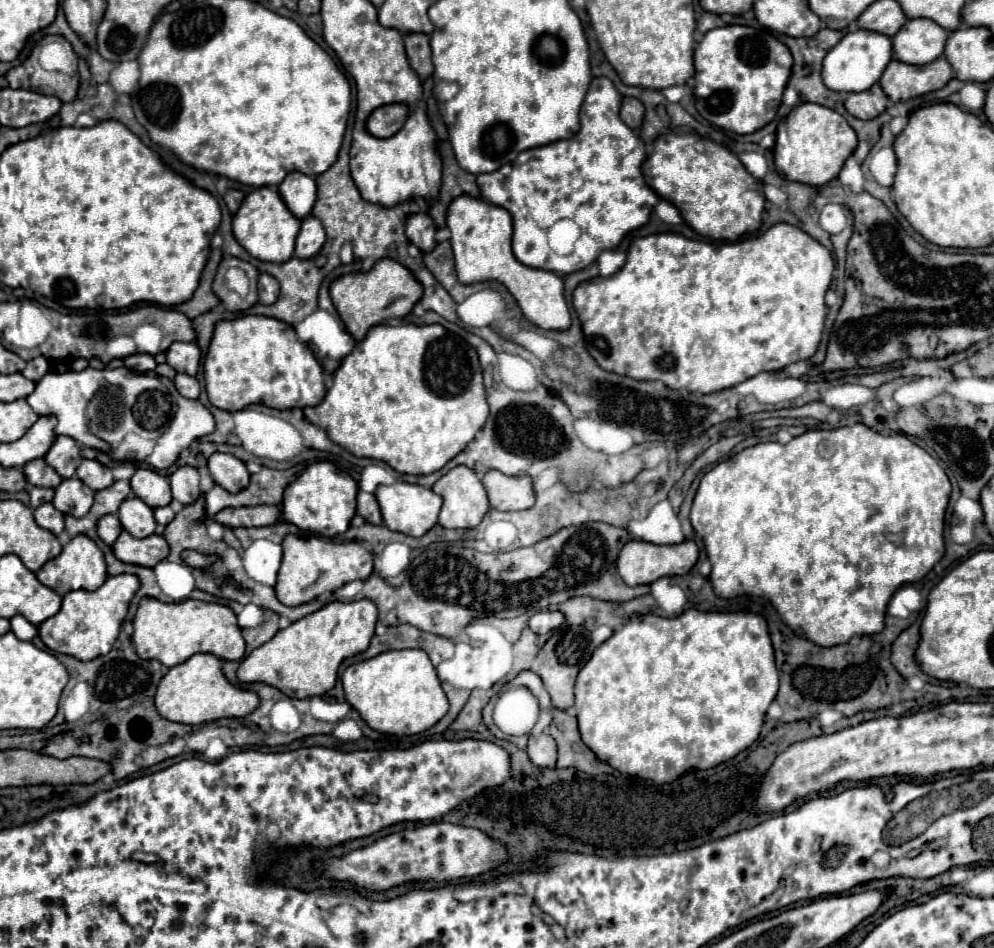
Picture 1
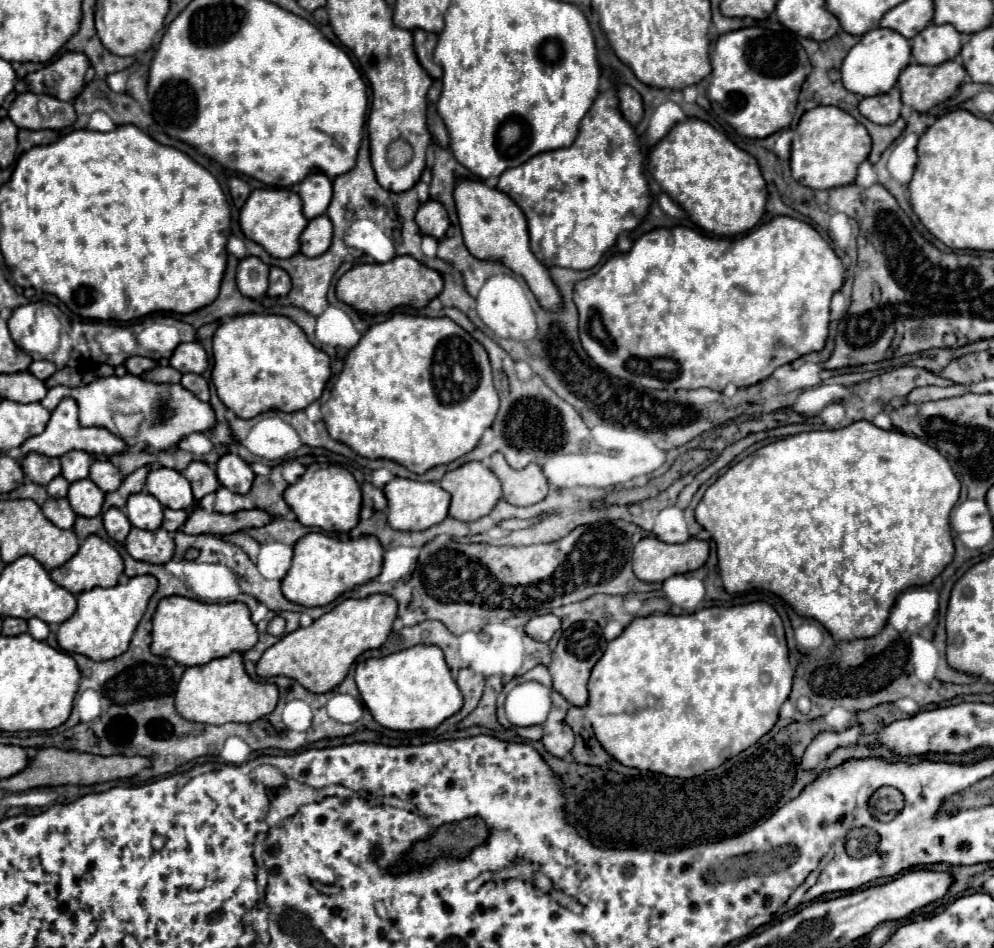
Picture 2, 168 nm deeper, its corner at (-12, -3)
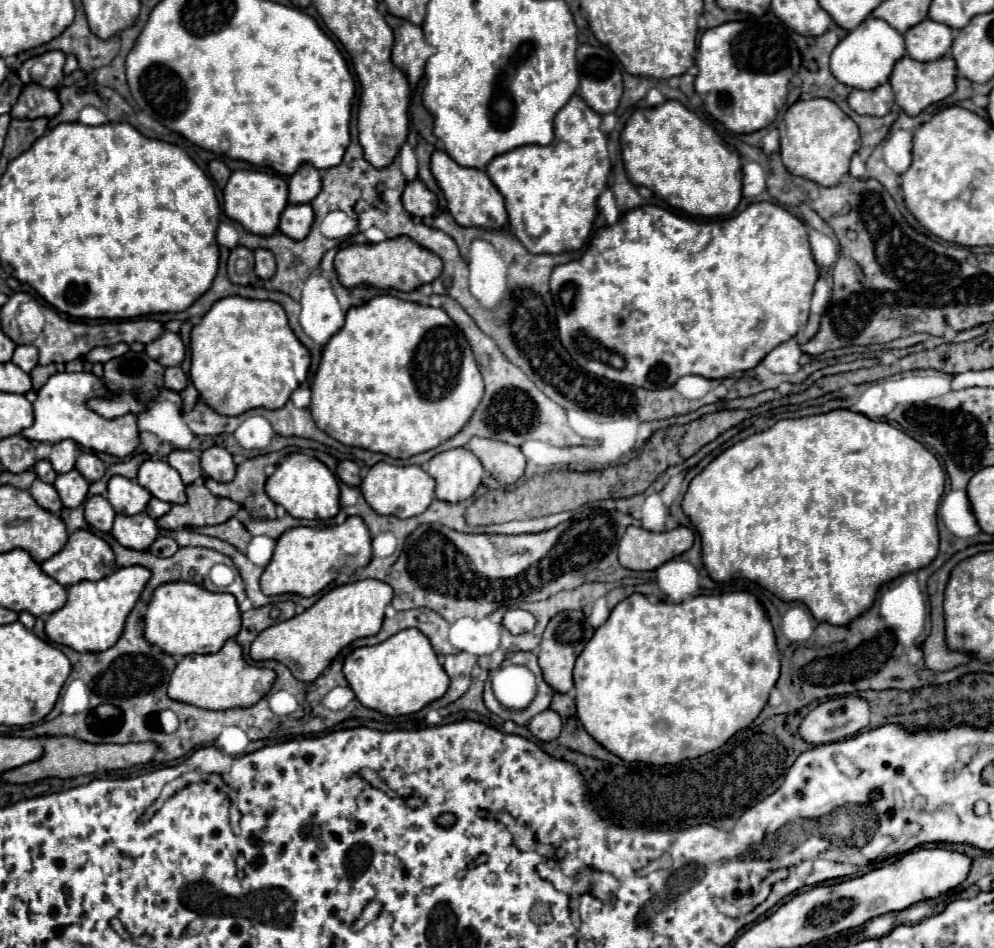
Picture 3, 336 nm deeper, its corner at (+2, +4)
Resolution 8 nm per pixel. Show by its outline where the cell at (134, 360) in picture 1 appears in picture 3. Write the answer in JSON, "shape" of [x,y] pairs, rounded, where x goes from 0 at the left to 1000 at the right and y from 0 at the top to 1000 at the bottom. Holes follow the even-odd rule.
{"shape":[[[117,362],[111,366],[95,366],[85,379],[91,383],[109,383],[111,379],[123,377],[129,372],[129,364],[127,362]]]}

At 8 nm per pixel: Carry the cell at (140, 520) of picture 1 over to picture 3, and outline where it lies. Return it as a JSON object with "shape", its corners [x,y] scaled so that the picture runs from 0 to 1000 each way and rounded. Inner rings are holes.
{"shape":[[[113,503],[109,507],[109,518],[107,518],[107,526],[113,531],[115,539],[121,543],[139,543],[147,537],[149,528],[151,528],[151,520],[147,516],[143,516],[143,512],[139,512],[139,507],[135,505],[127,505],[127,503]]]}

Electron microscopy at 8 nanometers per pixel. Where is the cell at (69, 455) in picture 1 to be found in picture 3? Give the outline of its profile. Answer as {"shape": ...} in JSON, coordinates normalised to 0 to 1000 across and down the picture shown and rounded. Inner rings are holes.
{"shape":[[[60,465],[52,472],[48,486],[52,488],[56,499],[68,499],[74,495],[78,482],[78,469],[74,465]]]}

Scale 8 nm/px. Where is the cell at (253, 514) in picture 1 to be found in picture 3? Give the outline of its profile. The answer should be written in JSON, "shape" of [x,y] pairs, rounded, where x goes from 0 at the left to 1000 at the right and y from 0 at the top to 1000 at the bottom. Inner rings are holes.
{"shape":[[[195,507],[187,514],[189,528],[185,533],[173,533],[167,545],[159,547],[159,556],[163,558],[177,558],[177,556],[205,556],[205,554],[221,554],[233,547],[241,533],[225,526],[215,524],[207,514],[205,507]]]}

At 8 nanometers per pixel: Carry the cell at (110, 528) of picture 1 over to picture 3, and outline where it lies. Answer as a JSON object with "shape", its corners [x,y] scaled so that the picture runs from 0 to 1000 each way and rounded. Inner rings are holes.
{"shape":[[[97,522],[97,524],[91,524],[85,533],[87,537],[87,550],[99,558],[99,560],[105,560],[109,562],[113,558],[113,550],[117,545],[117,539],[113,537],[113,533],[109,531],[107,524],[103,522]]]}

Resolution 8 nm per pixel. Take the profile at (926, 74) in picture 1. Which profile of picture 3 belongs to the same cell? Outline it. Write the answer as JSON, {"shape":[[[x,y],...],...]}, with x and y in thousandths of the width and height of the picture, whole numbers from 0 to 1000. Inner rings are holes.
{"shape":[[[907,60],[895,79],[895,90],[901,102],[901,109],[913,119],[913,121],[924,121],[928,115],[932,115],[934,111],[954,102],[956,98],[960,98],[962,90],[962,66],[958,60],[946,60],[942,64],[934,64],[934,66],[926,66],[920,64],[915,60]]]}

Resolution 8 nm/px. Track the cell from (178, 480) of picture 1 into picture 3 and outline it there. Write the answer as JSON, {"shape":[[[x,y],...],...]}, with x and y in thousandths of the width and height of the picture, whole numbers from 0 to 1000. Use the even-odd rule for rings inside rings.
{"shape":[[[173,476],[169,480],[169,488],[181,499],[185,512],[191,512],[203,503],[201,480],[195,476]]]}

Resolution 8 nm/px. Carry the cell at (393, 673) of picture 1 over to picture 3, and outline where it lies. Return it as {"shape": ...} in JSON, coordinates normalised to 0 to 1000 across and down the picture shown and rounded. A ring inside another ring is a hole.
{"shape":[[[406,664],[396,672],[380,678],[376,682],[356,685],[346,695],[346,714],[358,737],[376,750],[392,756],[414,754],[429,744],[441,739],[451,729],[453,716],[431,676],[431,672],[421,664]]]}

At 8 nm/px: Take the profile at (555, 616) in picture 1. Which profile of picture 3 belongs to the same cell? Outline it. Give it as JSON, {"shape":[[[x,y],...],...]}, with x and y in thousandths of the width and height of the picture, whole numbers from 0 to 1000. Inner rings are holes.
{"shape":[[[515,642],[507,649],[507,661],[515,668],[515,670],[523,670],[523,668],[531,668],[537,664],[539,659],[539,653],[533,645],[527,645],[527,642]]]}

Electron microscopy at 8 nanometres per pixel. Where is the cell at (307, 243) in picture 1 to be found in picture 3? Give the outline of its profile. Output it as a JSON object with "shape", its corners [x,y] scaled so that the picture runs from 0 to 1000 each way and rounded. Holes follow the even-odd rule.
{"shape":[[[290,216],[282,231],[282,244],[296,254],[304,254],[310,250],[316,235],[316,223],[308,216]]]}

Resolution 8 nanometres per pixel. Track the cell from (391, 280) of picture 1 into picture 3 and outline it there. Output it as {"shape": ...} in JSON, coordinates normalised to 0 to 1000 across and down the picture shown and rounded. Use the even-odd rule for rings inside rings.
{"shape":[[[410,250],[388,252],[378,258],[352,258],[338,267],[336,282],[340,288],[340,296],[348,303],[380,303],[380,305],[400,305],[400,307],[416,307],[427,299],[435,299],[445,288],[445,275],[437,267],[416,258]]]}

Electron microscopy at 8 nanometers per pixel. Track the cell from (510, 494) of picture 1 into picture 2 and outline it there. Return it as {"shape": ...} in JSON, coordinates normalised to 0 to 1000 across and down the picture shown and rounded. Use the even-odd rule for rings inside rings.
{"shape":[[[497,477],[491,483],[491,494],[505,508],[505,525],[517,534],[539,532],[551,521],[549,502],[539,489],[531,489],[523,496],[517,496],[515,492],[511,492],[503,477]]]}

